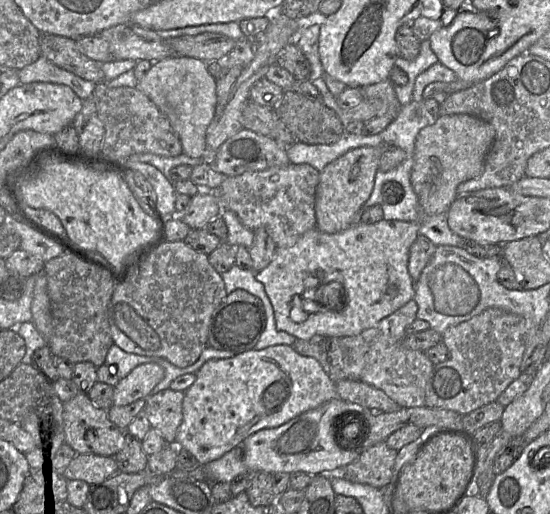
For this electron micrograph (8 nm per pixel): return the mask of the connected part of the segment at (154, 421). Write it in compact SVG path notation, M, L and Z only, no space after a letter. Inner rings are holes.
M170 388L146 398L143 410L151 428L158 431L167 444L174 444L177 430L182 422L183 398L184 392Z

